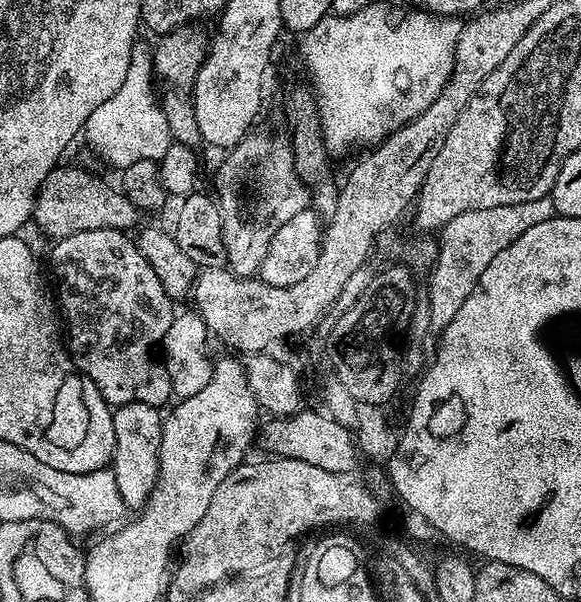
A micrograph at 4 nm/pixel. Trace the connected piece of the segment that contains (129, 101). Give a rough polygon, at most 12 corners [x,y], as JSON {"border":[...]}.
{"border":[[135,37],[124,84],[84,129],[116,170],[162,160],[173,144]]}

